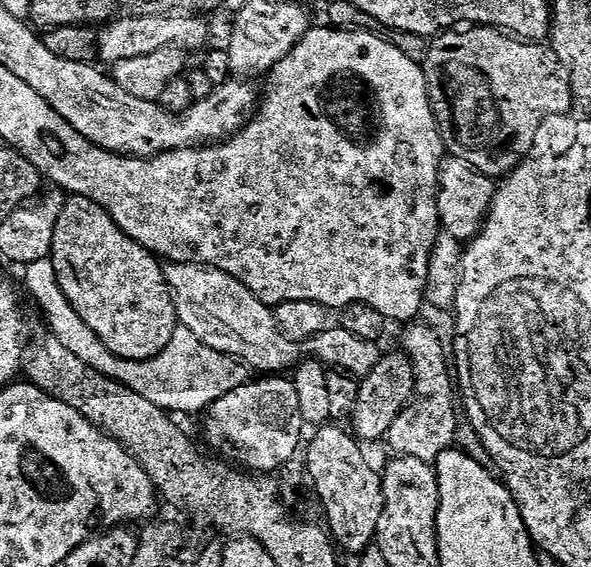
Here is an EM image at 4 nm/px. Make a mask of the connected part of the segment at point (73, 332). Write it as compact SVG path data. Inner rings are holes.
M52 257L35 260L35 264L24 267L23 274L30 296L37 301L45 313L46 320L49 321L50 328L53 329L50 330L52 337L57 338L59 344L63 344L63 348L71 348L72 354L79 356L79 360L83 360L87 368L95 368L95 372L103 372L103 376L116 382L122 381L123 378L131 392L139 392L143 400L151 400L151 404L155 404L161 410L178 410L181 414L200 415L208 411L209 405L219 400L219 396L227 396L227 392L235 392L235 388L250 381L251 371L244 362L239 362L223 352L215 352L215 348L207 348L207 344L203 344L203 340L199 340L199 336L195 336L191 328L183 325L178 325L175 336L171 336L171 344L167 344L167 348L163 348L159 356L151 360L130 362L126 369L129 371L121 375L121 358L112 354L103 344L103 340L99 340L99 336L95 336L95 332L87 328L83 316L75 312L71 300L67 300L67 296L63 294L63 288L57 283Z

